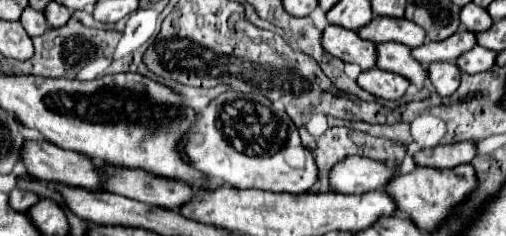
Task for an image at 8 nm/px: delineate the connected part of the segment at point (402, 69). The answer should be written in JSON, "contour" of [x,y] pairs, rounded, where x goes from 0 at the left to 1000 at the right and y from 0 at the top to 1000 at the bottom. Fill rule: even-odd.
{"contour":[[[745,182],[745,284],[808,335],[824,377],[836,369],[844,301],[812,242],[808,199],[792,182]]]}

